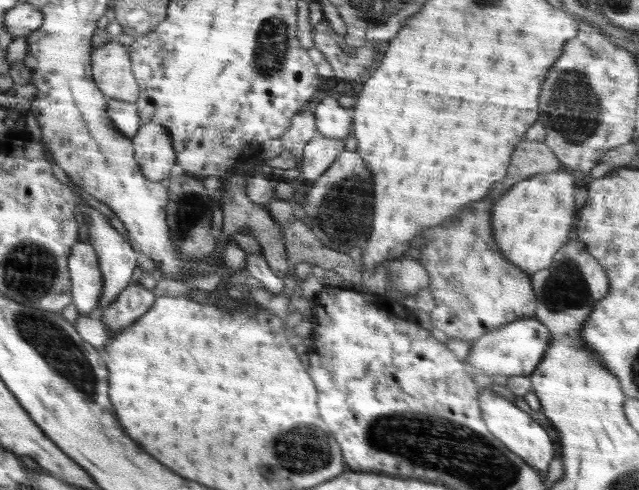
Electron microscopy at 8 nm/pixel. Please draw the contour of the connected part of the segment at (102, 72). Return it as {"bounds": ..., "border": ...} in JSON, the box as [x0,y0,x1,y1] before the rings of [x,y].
{"bounds":[93,39,139,103],"border":[[[116,39],[93,50],[93,79],[109,98],[130,103],[139,98],[127,47]]]}

